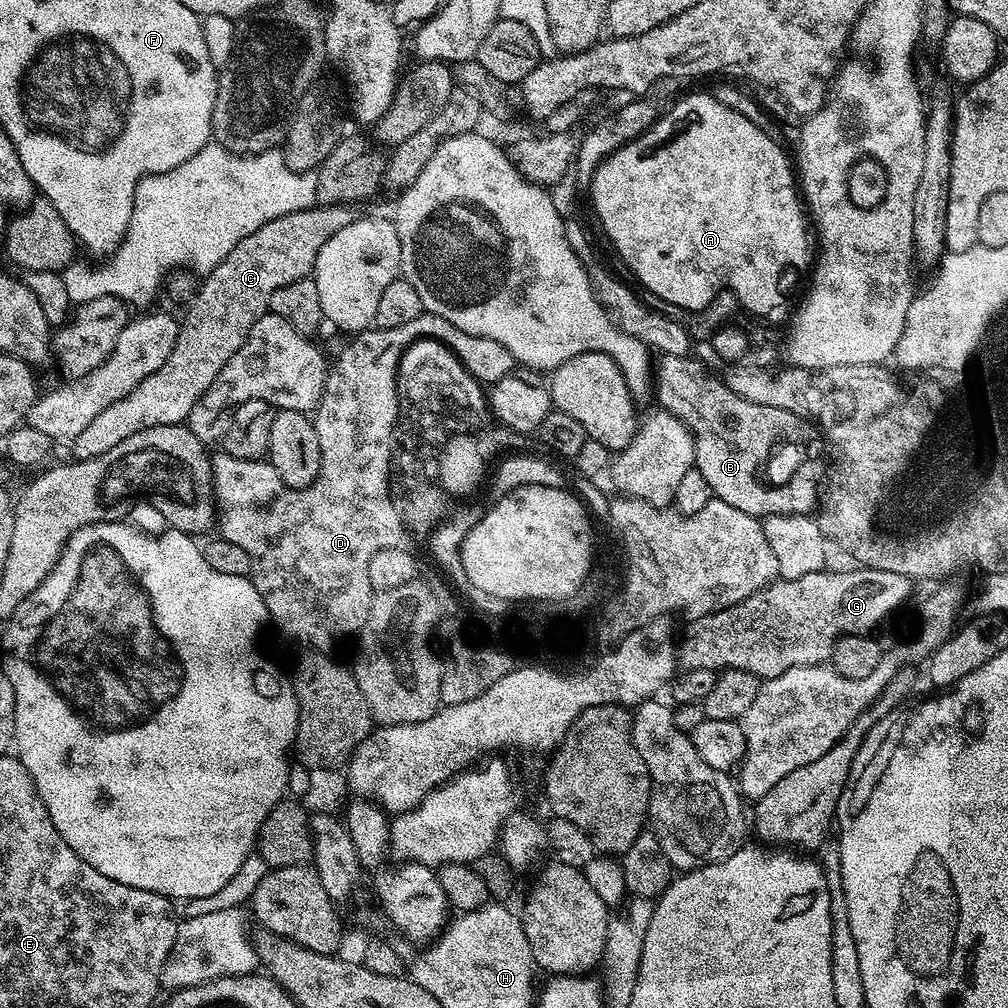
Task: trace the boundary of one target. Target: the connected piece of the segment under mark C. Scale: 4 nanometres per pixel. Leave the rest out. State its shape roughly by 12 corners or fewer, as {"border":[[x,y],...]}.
{"border":[[316,206],[266,222],[203,277],[164,365],[70,441],[98,458],[187,421],[272,293],[334,237]]}

